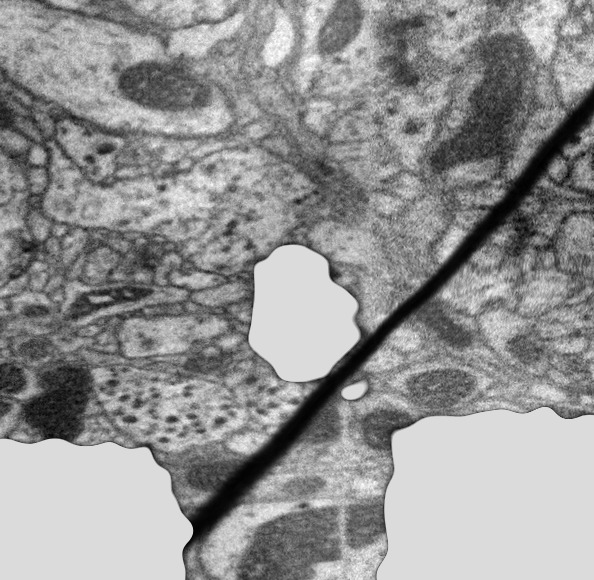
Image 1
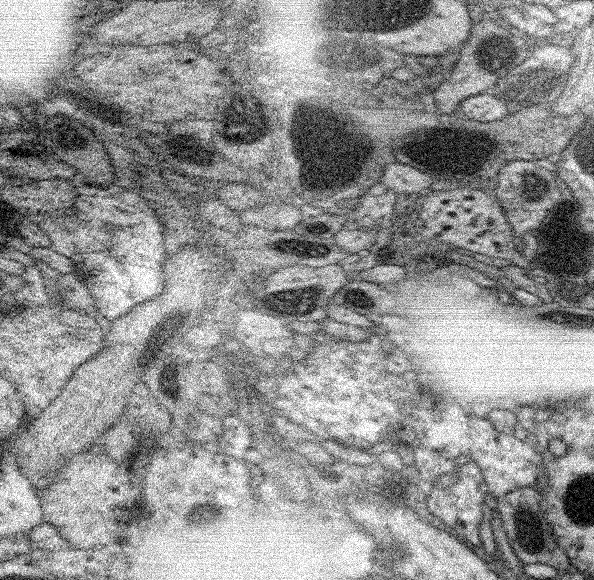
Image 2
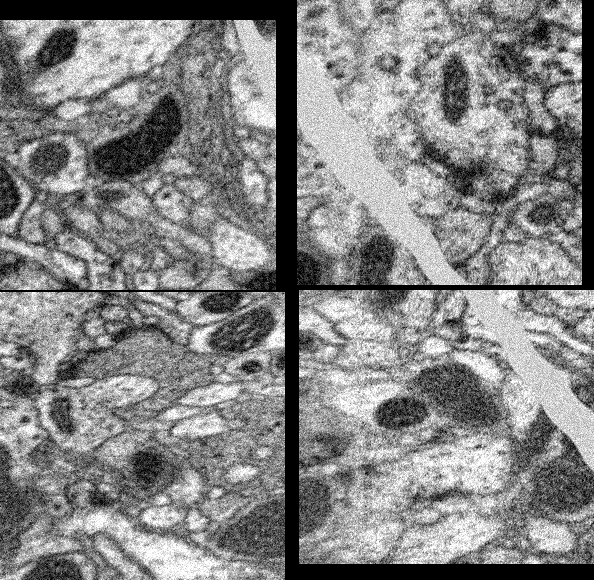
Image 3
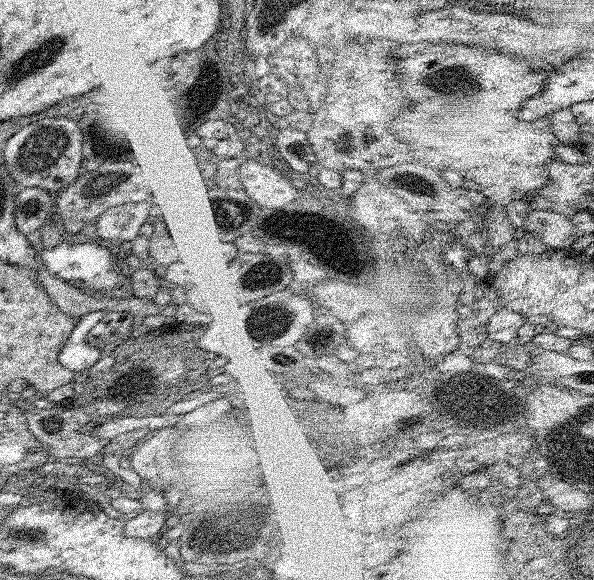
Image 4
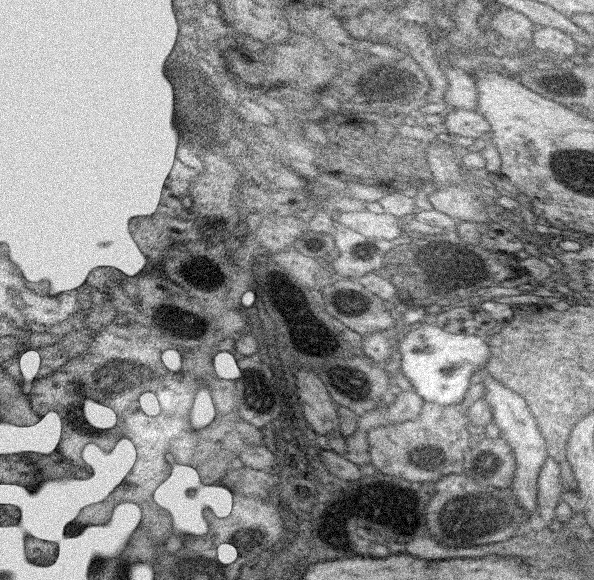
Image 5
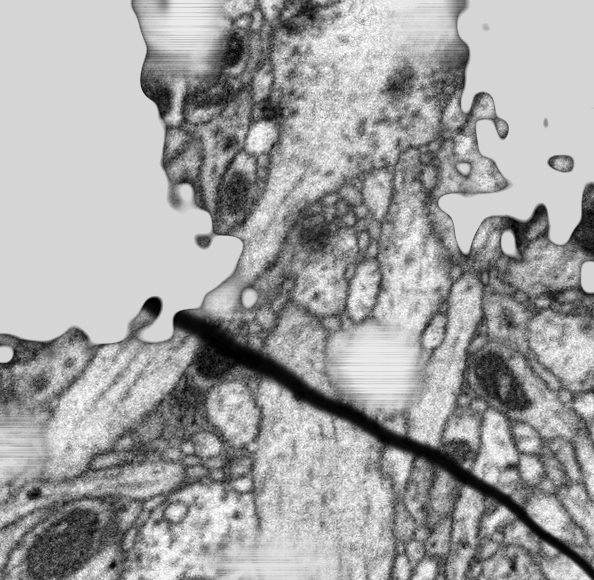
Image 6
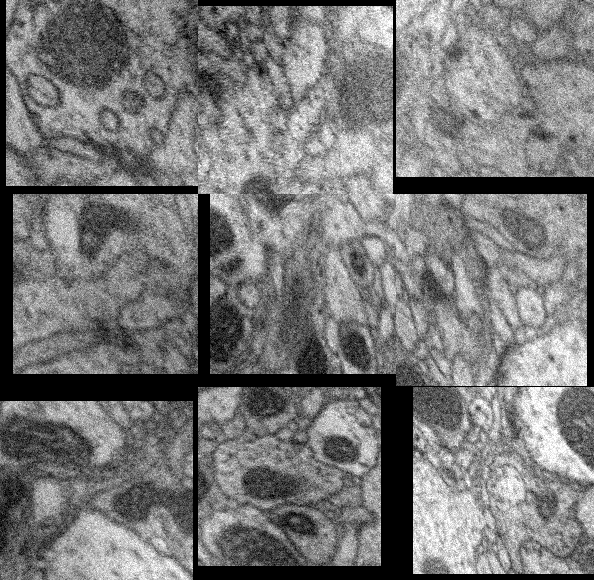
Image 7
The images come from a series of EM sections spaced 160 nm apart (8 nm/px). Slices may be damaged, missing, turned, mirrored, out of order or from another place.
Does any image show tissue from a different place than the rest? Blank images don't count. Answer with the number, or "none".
6

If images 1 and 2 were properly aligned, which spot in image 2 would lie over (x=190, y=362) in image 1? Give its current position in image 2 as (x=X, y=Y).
(x=432, y=257)

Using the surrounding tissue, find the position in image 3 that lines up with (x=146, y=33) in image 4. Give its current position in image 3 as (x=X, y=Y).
(x=98, y=67)

